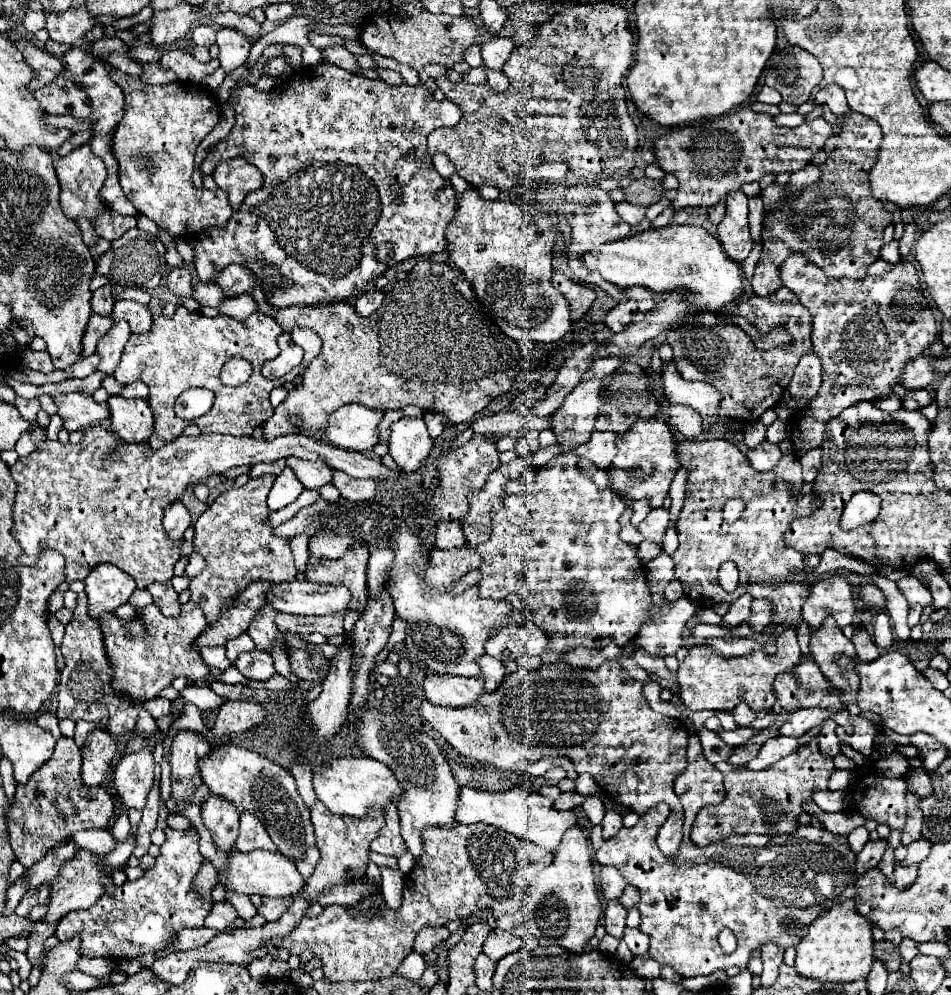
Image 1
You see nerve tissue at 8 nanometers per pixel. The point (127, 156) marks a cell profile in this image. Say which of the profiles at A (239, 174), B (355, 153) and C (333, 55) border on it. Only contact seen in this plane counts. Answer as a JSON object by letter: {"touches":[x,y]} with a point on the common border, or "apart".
{"A":{"touches":[227,198]},"B":{"touches":[212,227]},"C":"apart"}

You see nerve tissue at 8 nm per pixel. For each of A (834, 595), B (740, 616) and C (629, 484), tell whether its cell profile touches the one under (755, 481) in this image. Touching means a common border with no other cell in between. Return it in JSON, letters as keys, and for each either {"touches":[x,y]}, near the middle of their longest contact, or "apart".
{"A":{"touches":[805,600]},"B":{"touches":[741,595]},"C":{"touches":[676,450]}}

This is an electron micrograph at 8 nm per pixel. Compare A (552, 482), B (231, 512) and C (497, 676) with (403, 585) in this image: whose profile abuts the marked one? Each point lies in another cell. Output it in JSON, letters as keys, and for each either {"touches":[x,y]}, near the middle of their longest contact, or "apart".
{"A":{"touches":[487,597]},"B":{"touches":[279,537]},"C":{"touches":[478,665]}}

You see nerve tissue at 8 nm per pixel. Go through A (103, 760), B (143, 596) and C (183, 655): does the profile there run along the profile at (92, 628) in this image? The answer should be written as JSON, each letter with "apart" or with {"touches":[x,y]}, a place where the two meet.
{"A":{"touches":[108,732]},"B":"apart","C":{"touches":[106,655]}}

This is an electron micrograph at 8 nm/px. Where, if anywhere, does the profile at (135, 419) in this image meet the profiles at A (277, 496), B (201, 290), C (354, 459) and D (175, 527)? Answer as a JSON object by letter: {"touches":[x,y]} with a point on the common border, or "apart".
{"A":"apart","B":"apart","C":{"touches":[130,442]},"D":"apart"}

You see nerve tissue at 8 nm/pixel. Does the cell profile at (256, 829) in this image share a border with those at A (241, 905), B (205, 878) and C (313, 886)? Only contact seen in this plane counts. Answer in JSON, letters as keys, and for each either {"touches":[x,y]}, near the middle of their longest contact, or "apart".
{"A":"apart","B":"apart","C":"apart"}

